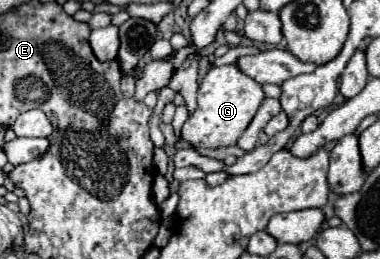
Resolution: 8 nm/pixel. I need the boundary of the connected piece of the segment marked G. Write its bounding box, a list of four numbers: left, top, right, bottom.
[182,63,266,147]

